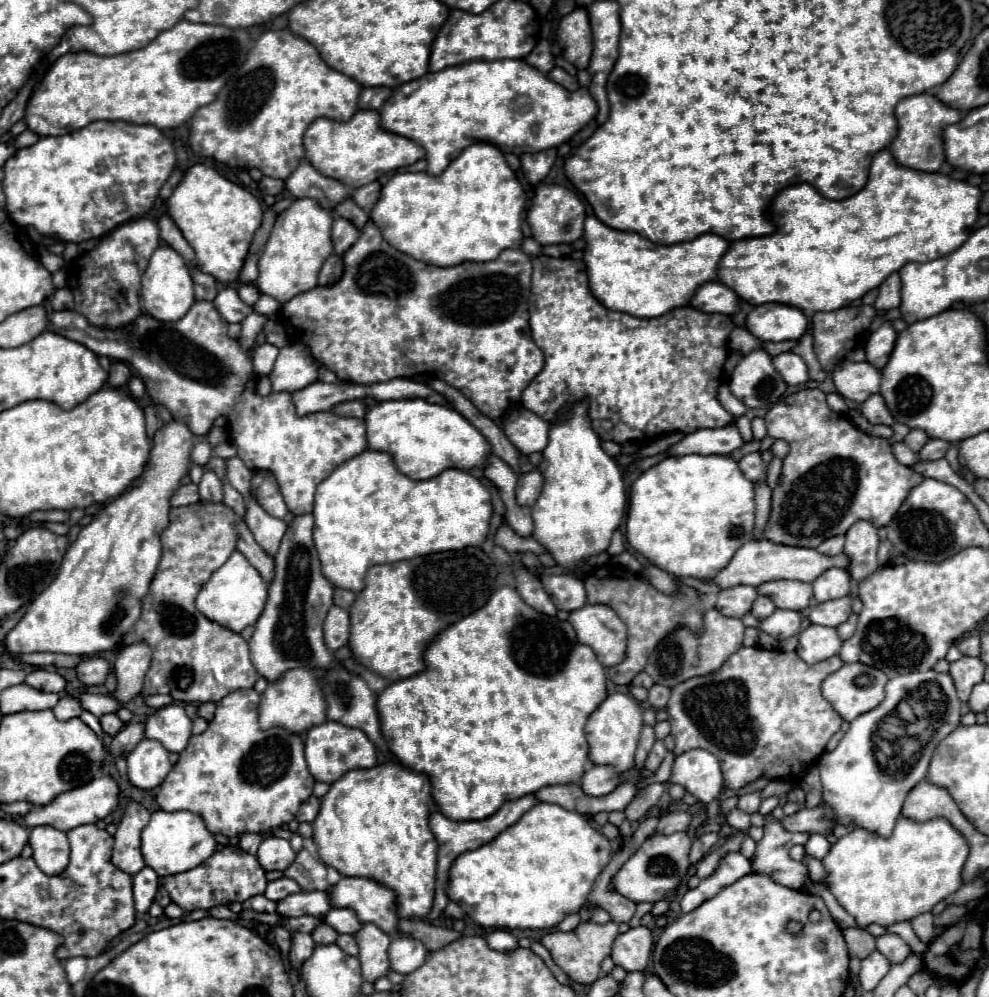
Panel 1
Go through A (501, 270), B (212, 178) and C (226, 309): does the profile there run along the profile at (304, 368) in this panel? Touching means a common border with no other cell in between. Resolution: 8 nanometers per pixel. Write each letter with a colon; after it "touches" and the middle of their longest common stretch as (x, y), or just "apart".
A: touches (309, 350)
B: apart
C: apart

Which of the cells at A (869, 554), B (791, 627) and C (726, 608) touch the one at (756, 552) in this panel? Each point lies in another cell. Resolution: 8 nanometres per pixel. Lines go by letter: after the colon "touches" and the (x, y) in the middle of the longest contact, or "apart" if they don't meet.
A: touches (847, 560)
B: apart
C: touches (739, 585)

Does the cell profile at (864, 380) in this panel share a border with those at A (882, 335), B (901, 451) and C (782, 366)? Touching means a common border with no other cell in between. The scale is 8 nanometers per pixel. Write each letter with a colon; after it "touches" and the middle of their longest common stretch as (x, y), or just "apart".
A: touches (873, 365)
B: apart
C: apart

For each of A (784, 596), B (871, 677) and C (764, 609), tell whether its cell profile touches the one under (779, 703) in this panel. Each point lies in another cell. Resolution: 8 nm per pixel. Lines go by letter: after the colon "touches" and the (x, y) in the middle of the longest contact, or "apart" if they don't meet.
A: apart
B: touches (826, 699)
C: apart

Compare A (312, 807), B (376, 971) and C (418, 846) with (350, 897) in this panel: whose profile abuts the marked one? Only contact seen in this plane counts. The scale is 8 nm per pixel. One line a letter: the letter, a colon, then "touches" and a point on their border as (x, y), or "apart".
A: apart
B: touches (378, 927)
C: touches (380, 885)

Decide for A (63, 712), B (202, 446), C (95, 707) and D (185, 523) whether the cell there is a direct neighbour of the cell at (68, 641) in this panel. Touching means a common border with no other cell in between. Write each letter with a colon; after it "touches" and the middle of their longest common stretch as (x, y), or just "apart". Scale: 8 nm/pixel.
A: apart
B: touches (191, 451)
C: apart
D: touches (151, 579)

